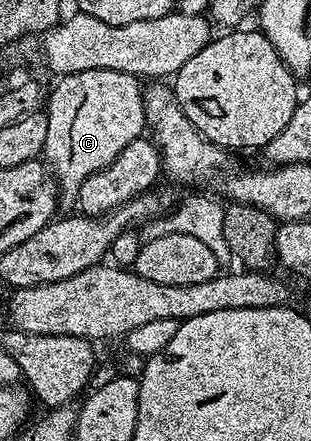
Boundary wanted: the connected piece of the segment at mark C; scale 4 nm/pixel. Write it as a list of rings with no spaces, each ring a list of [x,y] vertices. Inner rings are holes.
[[[82,70],[55,82],[46,96],[48,125],[42,156],[56,177],[59,199],[75,205],[82,182],[110,166],[130,142],[145,135],[144,88],[141,77],[118,70]]]

